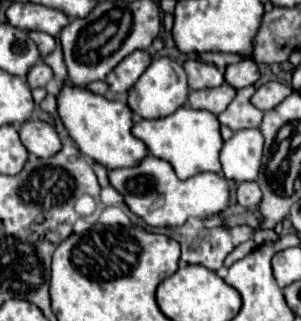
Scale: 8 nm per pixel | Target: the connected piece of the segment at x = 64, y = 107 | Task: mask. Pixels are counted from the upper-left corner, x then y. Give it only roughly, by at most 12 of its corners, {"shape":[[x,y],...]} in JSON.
{"shape":[[68,84],[58,114],[80,154],[108,170],[148,154],[126,102]]}

